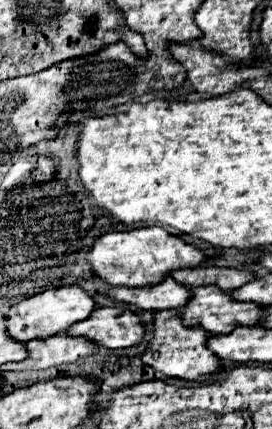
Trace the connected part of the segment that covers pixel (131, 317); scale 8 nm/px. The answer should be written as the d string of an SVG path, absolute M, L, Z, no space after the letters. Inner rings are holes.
M95 308L95 312L83 320L75 322L67 332L67 336L83 336L97 344L99 348L115 350L115 348L129 348L135 346L145 328L139 322L139 316L127 308Z

